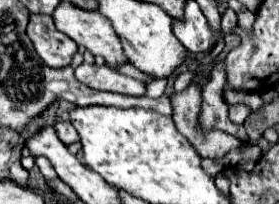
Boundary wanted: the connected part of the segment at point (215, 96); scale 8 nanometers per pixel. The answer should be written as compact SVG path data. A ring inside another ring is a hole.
M222 61L212 69L210 81L202 87L202 129L222 129L240 141L248 141L244 125L236 125L228 117L228 103L224 101L226 73L222 73Z

